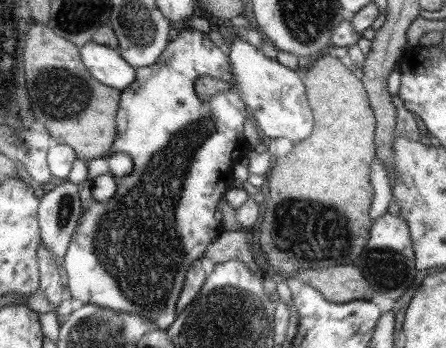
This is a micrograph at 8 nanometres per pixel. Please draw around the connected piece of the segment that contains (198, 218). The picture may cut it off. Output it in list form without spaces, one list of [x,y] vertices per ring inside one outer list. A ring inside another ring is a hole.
[[[181,25],[176,31],[174,41],[165,49],[163,56],[150,68],[137,68],[136,69],[136,81],[129,85],[129,88],[121,91],[119,113],[117,115],[117,136],[116,141],[113,141],[112,149],[107,153],[107,156],[111,157],[111,154],[115,153],[127,153],[131,155],[133,159],[135,171],[131,175],[126,177],[113,177],[115,184],[117,184],[117,193],[112,195],[112,198],[99,202],[93,198],[91,192],[93,191],[95,178],[100,175],[111,176],[109,173],[109,167],[107,167],[107,158],[97,158],[88,161],[88,177],[87,180],[80,185],[80,197],[81,199],[81,215],[79,215],[78,224],[71,238],[69,248],[67,248],[67,254],[63,258],[63,269],[67,275],[67,291],[70,293],[71,299],[79,299],[85,305],[91,303],[91,305],[99,305],[101,307],[107,307],[107,309],[113,309],[113,311],[123,311],[123,313],[133,313],[135,315],[143,315],[147,317],[149,322],[154,324],[154,328],[157,329],[169,329],[176,321],[177,301],[180,300],[180,293],[183,290],[183,283],[187,279],[187,269],[192,267],[191,263],[195,260],[199,260],[201,255],[205,253],[205,249],[209,247],[209,243],[223,233],[223,227],[215,221],[215,211],[217,211],[217,205],[219,205],[219,199],[223,197],[223,193],[229,189],[229,185],[233,182],[233,165],[240,163],[239,159],[243,157],[245,151],[251,151],[245,137],[243,137],[243,123],[247,119],[247,107],[241,99],[239,103],[233,101],[233,95],[231,91],[215,92],[215,96],[210,101],[202,101],[195,92],[195,83],[197,79],[207,75],[223,81],[227,84],[232,84],[233,75],[231,75],[231,67],[229,65],[229,59],[227,55],[221,51],[217,45],[209,41],[207,33],[199,31],[189,31],[188,25]]]

